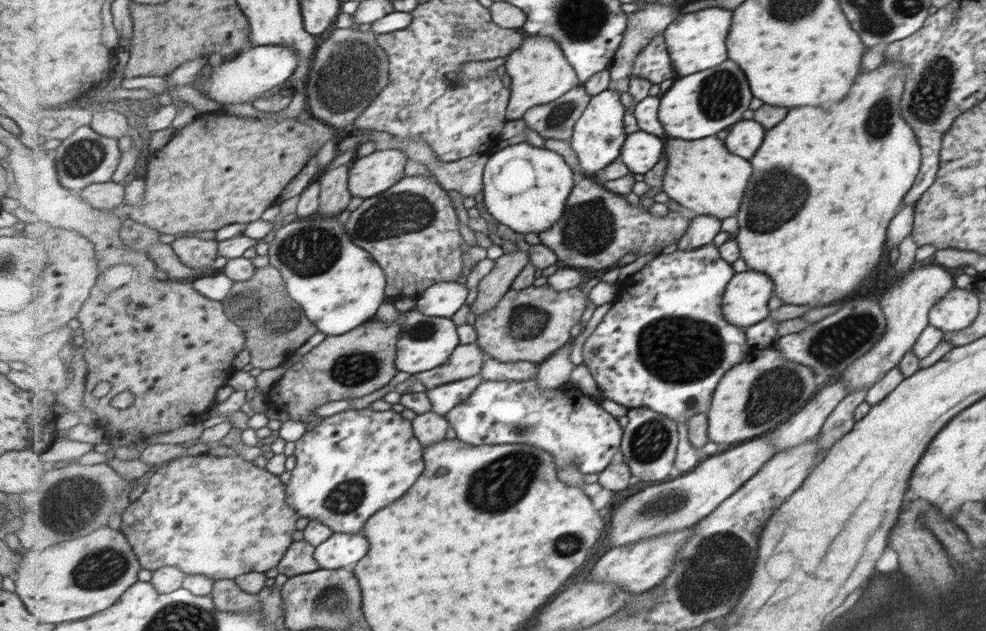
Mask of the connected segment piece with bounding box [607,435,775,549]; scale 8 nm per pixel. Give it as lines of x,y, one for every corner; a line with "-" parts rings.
765,435
763,438
745,442
723,454
703,460
687,476
675,478
673,482
649,486
643,492
627,498
619,508
613,510
608,530
607,548
635,544
644,538
655,538
668,532
677,532
694,526
713,512
727,497
733,496
773,454
775,454
774,448

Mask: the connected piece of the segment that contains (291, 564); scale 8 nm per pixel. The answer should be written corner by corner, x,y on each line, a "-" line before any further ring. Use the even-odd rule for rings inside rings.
304,539
295,541
287,550
283,562
279,564
278,572
287,577
294,577
321,569
314,557
315,549
316,546

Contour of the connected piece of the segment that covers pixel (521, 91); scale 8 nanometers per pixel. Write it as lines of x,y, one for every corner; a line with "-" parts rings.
526,36
522,45
506,58
505,68
513,82
511,104
507,104
509,121
523,118
529,108
549,104
581,84
578,72
567,60
561,45
547,36

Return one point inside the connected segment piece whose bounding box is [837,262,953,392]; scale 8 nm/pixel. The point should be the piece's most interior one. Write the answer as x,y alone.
906,305

